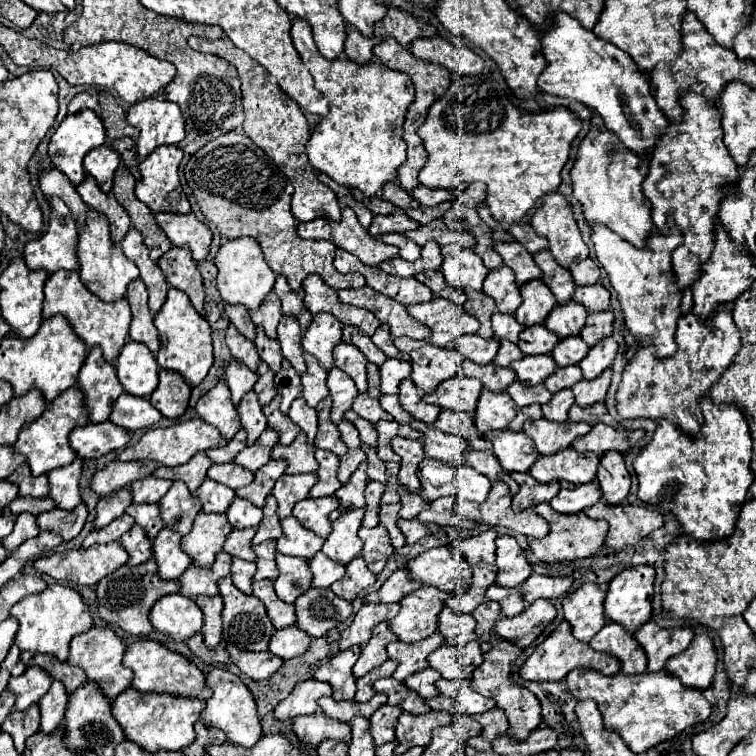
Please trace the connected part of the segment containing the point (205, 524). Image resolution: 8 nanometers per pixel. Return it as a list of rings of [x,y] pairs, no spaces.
[[[204,513],[196,515],[192,531],[182,537],[184,551],[194,559],[194,565],[210,567],[216,553],[222,551],[226,535],[232,531],[226,515],[220,513]]]

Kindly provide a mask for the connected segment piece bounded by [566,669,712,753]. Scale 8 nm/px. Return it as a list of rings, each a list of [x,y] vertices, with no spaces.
[[[574,669],[566,675],[566,685],[576,699],[594,699],[606,727],[616,729],[634,753],[642,753],[656,743],[678,735],[686,727],[708,719],[712,713],[712,705],[700,689],[684,685],[666,669],[640,675],[616,673],[612,677],[596,673],[594,669]]]

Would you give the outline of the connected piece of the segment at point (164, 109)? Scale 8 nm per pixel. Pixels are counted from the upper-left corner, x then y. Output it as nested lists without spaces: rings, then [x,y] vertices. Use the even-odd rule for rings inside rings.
[[[144,99],[128,111],[128,123],[140,129],[136,151],[140,157],[150,155],[160,145],[176,145],[186,137],[180,107],[164,99]]]

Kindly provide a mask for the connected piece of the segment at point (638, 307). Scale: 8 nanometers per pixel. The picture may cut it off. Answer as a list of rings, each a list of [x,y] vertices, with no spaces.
[[[604,225],[592,227],[592,243],[598,261],[606,269],[614,291],[618,293],[626,327],[636,337],[636,341],[644,345],[654,345],[658,357],[670,357],[676,351],[676,321],[680,319],[680,299],[682,293],[676,289],[676,281],[672,281],[672,251],[682,243],[682,237],[674,231],[668,235],[652,233],[648,237],[648,245],[644,249],[632,247],[628,241],[612,233],[612,229]]]

